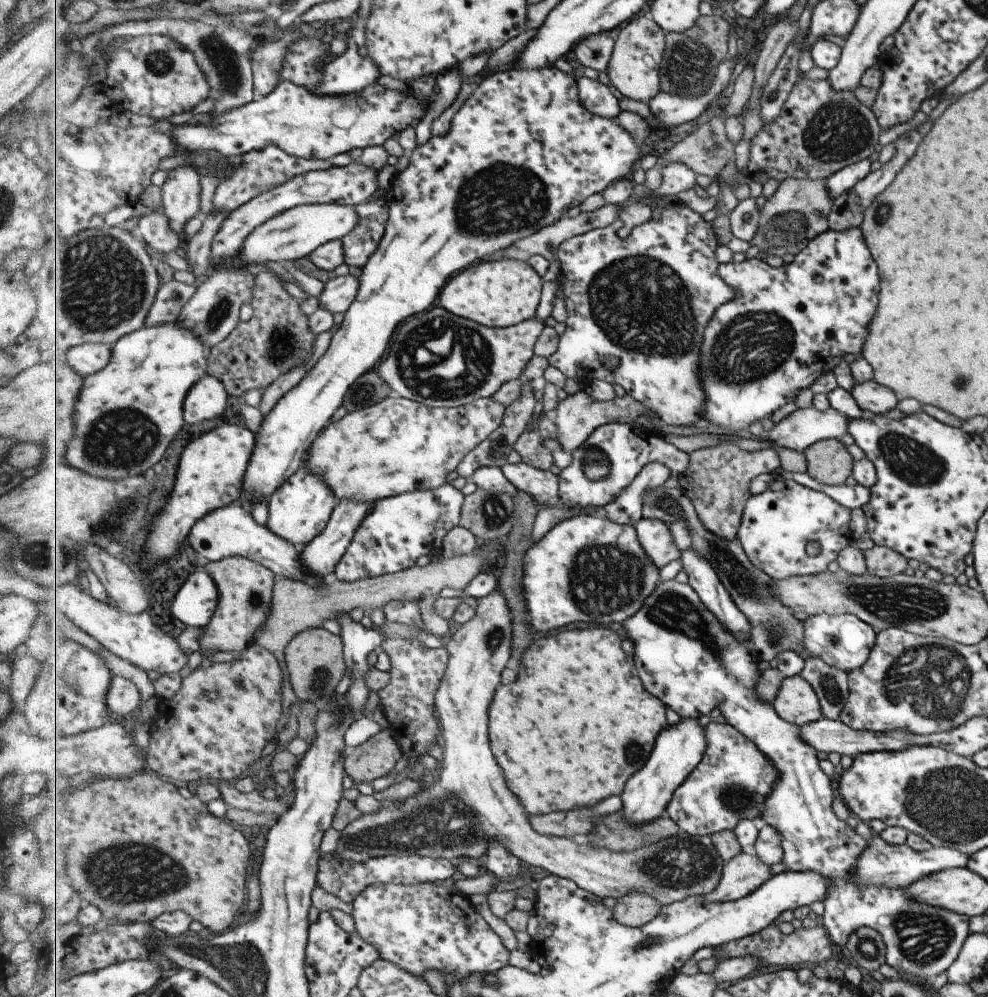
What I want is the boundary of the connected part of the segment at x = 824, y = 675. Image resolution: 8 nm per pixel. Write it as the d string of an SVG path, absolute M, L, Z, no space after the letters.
M809 657L800 674L813 685L823 716L835 721L847 698L847 673L825 664L819 657Z

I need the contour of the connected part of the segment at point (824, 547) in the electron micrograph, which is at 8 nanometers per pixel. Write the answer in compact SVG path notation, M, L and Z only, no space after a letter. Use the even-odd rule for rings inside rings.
M772 479L768 489L749 497L737 540L750 561L775 581L792 576L816 575L822 573L827 564L835 560L837 552L850 542L849 517L849 509L822 491L815 491L795 481ZM809 542L819 544L817 555L809 556Z

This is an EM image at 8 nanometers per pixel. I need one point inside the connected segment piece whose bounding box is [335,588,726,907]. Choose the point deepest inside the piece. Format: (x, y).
(456, 818)

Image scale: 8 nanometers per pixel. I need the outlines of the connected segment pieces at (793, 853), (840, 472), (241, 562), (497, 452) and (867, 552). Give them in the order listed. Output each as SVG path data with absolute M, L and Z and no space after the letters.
M676 578L662 581L656 591L644 600L644 607L637 612L637 616L625 620L623 628L619 629L633 643L633 655L640 669L644 687L659 697L667 708L671 707L683 719L707 716L718 708L727 722L736 726L749 737L749 740L753 740L776 764L780 770L780 779L764 804L764 813L759 824L774 826L778 833L781 833L784 848L783 863L786 870L815 871L828 880L828 895L822 900L824 911L818 921L832 937L832 941L842 949L852 930L869 927L881 935L886 948L884 962L895 968L899 974L905 974L913 980L916 978L931 980L940 972L946 971L970 933L969 918L918 903L906 895L904 888L896 887L889 890L875 885L861 885L855 880L857 860L869 842L857 835L845 822L835 820L831 812L831 800L836 796L836 790L831 790L829 778L819 770L815 749L802 737L801 727L782 719L772 703L765 702L758 695L757 686L761 675L757 673L759 658L753 648L752 640L749 642L738 639L725 628L717 615L709 610L689 583L680 583Z
M840 439L813 443L804 452L808 460L808 474L821 484L843 484L851 474L851 456Z
M232 556L211 561L205 570L213 577L220 590L220 603L216 615L203 629L200 651L238 650L244 652L267 623L272 612L276 573L265 565L244 556Z
M525 380L522 384L522 395L513 401L511 406L507 407L504 416L503 424L489 436L487 440L484 440L475 450L472 450L461 462L457 473L459 476L469 480L472 474L481 467L499 467L502 468L507 464L509 460L509 454L513 452L514 444L520 439L520 436L529 428L529 422L531 422L531 416L535 412L535 388L533 388L533 382L531 380Z
M873 545L862 551L866 572L872 577L890 577L902 573L907 567L906 558L887 547Z

